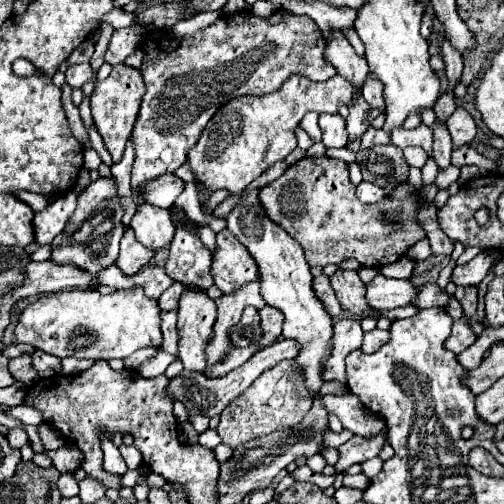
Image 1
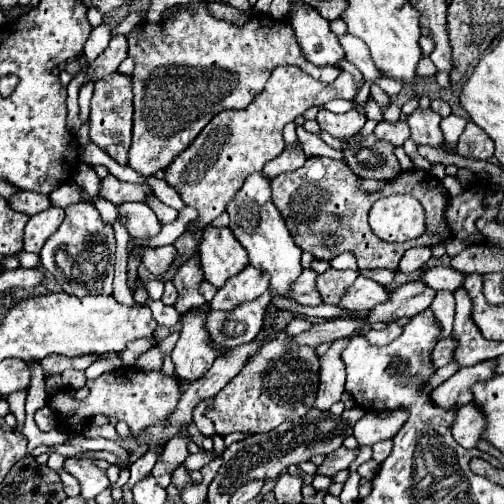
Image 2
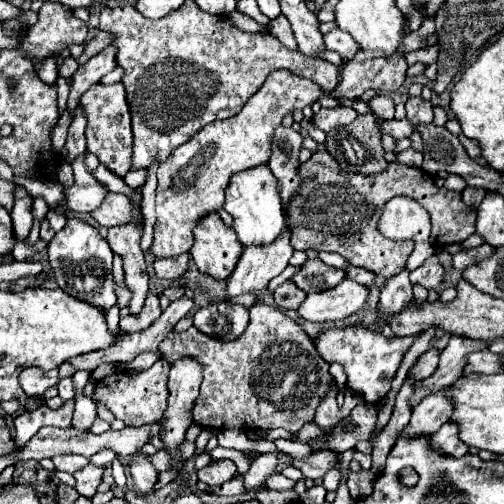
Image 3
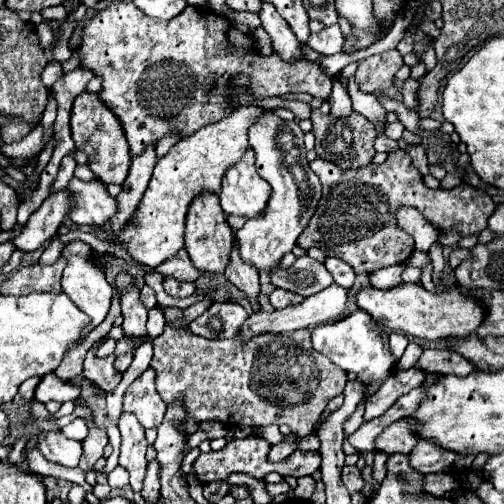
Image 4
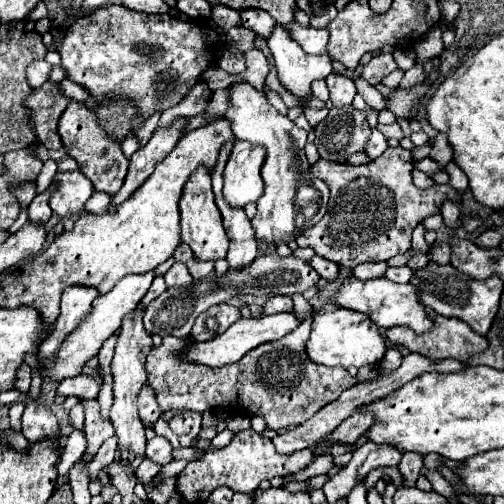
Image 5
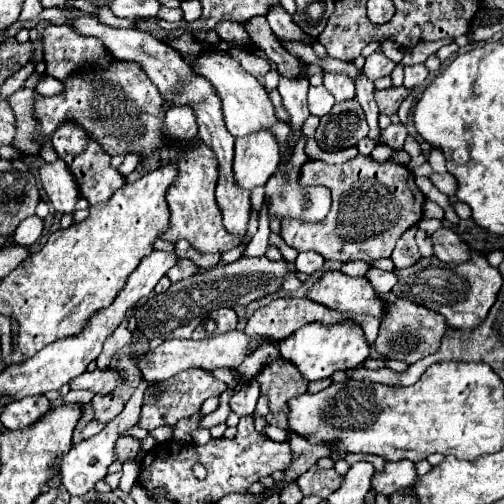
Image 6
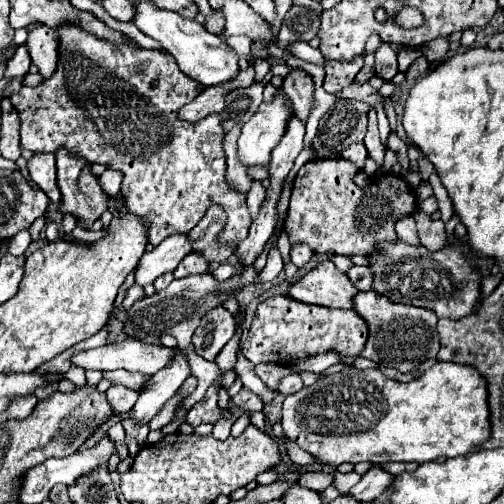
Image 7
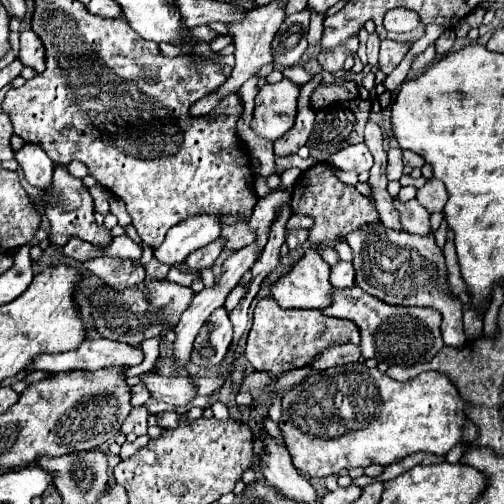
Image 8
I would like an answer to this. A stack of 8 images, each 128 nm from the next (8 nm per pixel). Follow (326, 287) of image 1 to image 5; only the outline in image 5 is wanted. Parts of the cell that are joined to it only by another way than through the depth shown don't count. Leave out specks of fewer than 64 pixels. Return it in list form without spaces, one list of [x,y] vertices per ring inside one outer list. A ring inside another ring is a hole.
[[[274,296],[264,304],[264,314],[278,314],[278,312],[292,312],[294,304],[290,296]]]

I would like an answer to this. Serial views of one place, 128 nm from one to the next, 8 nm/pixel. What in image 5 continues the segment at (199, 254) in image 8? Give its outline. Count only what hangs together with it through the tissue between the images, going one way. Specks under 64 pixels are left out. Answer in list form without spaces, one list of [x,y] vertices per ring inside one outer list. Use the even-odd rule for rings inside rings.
[[[174,264],[174,266],[164,274],[164,280],[166,280],[166,286],[168,286],[168,288],[192,284],[192,276],[188,274],[188,270],[186,270],[184,264]]]

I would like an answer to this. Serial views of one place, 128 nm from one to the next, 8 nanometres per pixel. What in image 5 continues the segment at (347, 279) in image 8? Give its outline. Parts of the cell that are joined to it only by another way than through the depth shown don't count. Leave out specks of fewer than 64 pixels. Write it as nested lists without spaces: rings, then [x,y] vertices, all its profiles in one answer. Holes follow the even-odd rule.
[[[410,266],[388,268],[388,270],[386,270],[386,278],[388,278],[388,280],[392,280],[392,282],[398,282],[398,284],[402,284],[402,282],[410,282],[410,278],[414,276],[414,272],[416,272],[416,270],[412,270]]]

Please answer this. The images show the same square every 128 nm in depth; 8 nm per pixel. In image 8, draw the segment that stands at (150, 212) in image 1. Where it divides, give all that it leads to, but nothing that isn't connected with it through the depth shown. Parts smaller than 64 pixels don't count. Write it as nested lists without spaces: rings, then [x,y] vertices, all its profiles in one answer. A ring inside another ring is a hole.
[[[24,144],[24,148],[16,152],[16,160],[18,160],[18,164],[24,172],[24,178],[32,186],[36,186],[40,190],[46,190],[46,188],[52,186],[54,164],[40,146]]]

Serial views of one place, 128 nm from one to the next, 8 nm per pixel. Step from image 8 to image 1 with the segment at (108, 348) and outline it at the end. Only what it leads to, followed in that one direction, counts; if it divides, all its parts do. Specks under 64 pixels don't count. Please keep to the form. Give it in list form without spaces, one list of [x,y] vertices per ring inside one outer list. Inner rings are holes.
[[[376,274],[372,282],[366,284],[366,300],[372,308],[392,310],[412,304],[416,300],[416,286],[408,280],[396,280]]]

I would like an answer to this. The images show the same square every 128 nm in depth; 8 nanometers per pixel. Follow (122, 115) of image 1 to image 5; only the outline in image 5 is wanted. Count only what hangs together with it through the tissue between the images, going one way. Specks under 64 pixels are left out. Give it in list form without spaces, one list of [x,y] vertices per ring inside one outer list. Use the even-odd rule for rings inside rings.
[[[70,100],[66,112],[60,118],[58,132],[68,154],[80,164],[80,172],[84,172],[92,180],[94,190],[116,194],[124,184],[128,172],[128,158],[124,156],[120,144],[116,144],[116,140],[108,140],[108,136],[104,136],[104,128],[100,128],[100,120],[96,120],[96,116],[92,116],[92,112],[84,108],[84,102]]]

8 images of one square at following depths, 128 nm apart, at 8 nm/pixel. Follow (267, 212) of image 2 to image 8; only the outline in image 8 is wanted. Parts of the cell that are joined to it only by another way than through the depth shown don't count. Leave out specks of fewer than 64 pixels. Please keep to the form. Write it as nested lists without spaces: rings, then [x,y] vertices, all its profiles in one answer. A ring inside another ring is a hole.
[[[286,78],[278,84],[264,84],[256,96],[250,128],[262,138],[280,140],[294,124],[298,88],[298,84]]]

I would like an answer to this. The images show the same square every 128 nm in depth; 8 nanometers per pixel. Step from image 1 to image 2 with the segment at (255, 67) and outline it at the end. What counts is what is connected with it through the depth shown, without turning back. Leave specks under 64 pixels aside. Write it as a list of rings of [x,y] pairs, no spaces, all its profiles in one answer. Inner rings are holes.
[[[192,2],[182,6],[182,10],[166,22],[158,24],[140,24],[128,34],[128,54],[134,58],[136,68],[132,72],[134,82],[134,136],[132,148],[128,154],[128,164],[144,178],[154,176],[160,170],[166,170],[172,160],[184,152],[200,130],[222,110],[226,108],[246,108],[254,96],[264,90],[268,76],[278,66],[298,66],[314,80],[332,82],[340,74],[340,68],[314,66],[304,58],[304,52],[292,32],[292,24],[284,20],[274,20],[254,12],[246,24],[236,26],[226,20],[216,20],[204,4]]]

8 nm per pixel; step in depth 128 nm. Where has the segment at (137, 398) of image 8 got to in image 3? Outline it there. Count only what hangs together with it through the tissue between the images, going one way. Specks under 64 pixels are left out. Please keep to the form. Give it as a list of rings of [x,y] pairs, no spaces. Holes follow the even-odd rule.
[[[90,464],[90,466],[86,466],[84,470],[76,472],[76,474],[74,474],[74,478],[76,478],[76,486],[74,486],[74,488],[76,488],[76,492],[78,492],[80,496],[92,498],[92,496],[96,494],[98,484],[102,482],[102,470]]]

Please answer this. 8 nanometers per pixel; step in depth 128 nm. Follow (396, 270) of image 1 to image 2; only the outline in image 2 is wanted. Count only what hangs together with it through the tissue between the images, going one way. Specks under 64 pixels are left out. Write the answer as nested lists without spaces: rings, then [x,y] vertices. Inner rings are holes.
[[[362,270],[360,272],[362,276],[368,276],[368,278],[372,278],[374,282],[378,282],[378,284],[392,284],[392,280],[394,280],[394,276],[398,274],[398,272],[388,272],[388,270]]]

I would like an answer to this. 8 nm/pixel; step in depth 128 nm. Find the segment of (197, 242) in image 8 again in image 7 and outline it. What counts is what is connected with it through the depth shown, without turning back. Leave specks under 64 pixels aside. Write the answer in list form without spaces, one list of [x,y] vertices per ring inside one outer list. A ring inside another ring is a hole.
[[[174,234],[162,240],[152,252],[144,252],[138,268],[136,268],[136,284],[146,288],[154,284],[154,280],[166,272],[174,272],[180,260],[190,254],[190,242],[184,234]]]

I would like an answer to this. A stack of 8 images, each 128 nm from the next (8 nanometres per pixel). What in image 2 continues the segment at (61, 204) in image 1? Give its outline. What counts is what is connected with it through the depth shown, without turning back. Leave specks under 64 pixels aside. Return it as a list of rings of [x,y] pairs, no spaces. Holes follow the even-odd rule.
[[[52,206],[44,212],[34,214],[28,224],[26,224],[26,232],[24,232],[24,250],[26,252],[36,252],[40,254],[44,242],[60,228],[60,224],[64,222],[64,208],[60,206]]]

